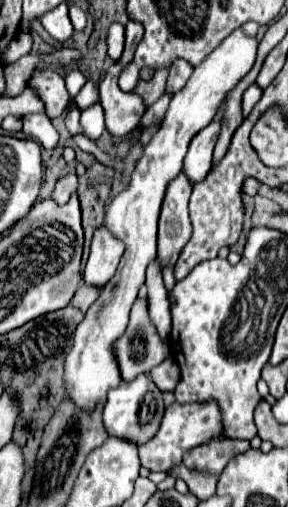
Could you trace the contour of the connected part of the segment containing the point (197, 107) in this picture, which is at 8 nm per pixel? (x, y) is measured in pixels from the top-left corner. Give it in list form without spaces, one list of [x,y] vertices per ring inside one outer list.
[[[238,28],[230,36],[226,36],[220,46],[204,58],[202,64],[194,68],[188,84],[184,86],[184,90],[180,90],[180,94],[172,98],[164,122],[158,126],[154,138],[144,148],[144,154],[138,160],[136,170],[132,172],[130,186],[122,194],[118,194],[106,210],[104,224],[112,230],[112,234],[116,234],[116,238],[126,244],[126,252],[118,264],[116,274],[102,288],[100,298],[90,306],[84,320],[78,324],[74,332],[72,350],[66,356],[66,392],[70,392],[72,400],[80,408],[92,410],[96,404],[106,400],[108,390],[120,384],[120,370],[116,368],[112,342],[116,342],[116,338],[124,334],[128,326],[130,308],[138,296],[138,288],[144,284],[146,266],[156,258],[156,230],[160,206],[164,200],[164,188],[172,178],[176,178],[176,174],[180,174],[182,160],[186,156],[192,136],[212,122],[218,108],[226,102],[228,92],[240,82],[240,78],[250,72],[256,60],[256,50],[258,40]]]

